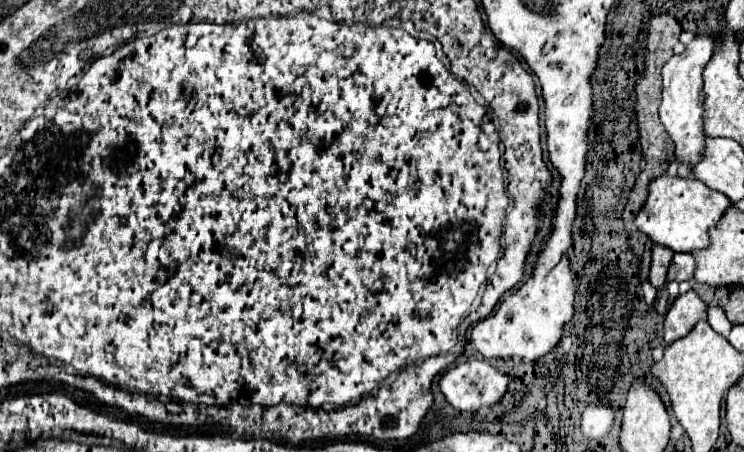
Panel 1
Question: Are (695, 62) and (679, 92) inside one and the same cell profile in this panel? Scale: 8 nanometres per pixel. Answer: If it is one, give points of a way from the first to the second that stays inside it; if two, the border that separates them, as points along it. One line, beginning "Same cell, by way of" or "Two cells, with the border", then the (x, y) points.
Same cell, by way of (683, 72)

